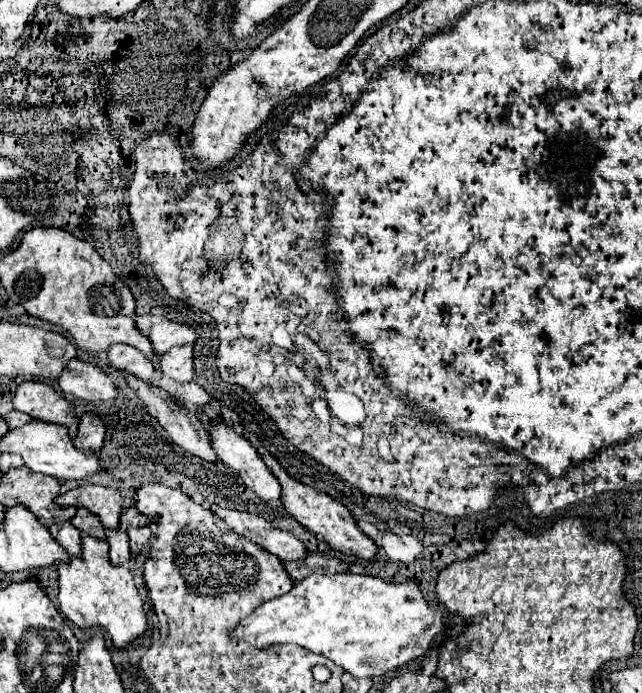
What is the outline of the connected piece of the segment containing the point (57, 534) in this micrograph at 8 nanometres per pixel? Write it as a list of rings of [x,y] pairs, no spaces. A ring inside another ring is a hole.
[[[70,521],[52,525],[50,533],[52,533],[52,537],[68,551],[70,557],[80,557],[80,553],[82,553],[82,549],[80,549],[80,545],[82,545],[82,543],[80,543],[82,533],[80,533]]]

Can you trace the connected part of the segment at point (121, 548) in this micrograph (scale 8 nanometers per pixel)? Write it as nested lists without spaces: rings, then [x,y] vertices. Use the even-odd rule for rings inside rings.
[[[118,529],[106,531],[106,541],[110,545],[110,563],[112,565],[124,565],[130,559],[130,547],[128,547],[128,535]]]

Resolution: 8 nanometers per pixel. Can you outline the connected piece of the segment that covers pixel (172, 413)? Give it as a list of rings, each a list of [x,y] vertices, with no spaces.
[[[124,373],[124,379],[126,379],[128,387],[142,399],[146,411],[152,417],[158,419],[160,427],[164,427],[168,431],[168,435],[170,435],[170,439],[172,439],[174,445],[182,447],[190,455],[196,455],[196,457],[200,457],[200,459],[204,459],[208,463],[220,463],[216,451],[212,449],[212,437],[210,437],[210,433],[204,429],[202,421],[194,413],[190,413],[188,409],[180,409],[178,405],[172,405],[172,401],[164,401],[164,393],[160,393],[160,389],[152,389],[152,385],[148,385],[148,381],[140,381],[136,377],[128,377],[126,373]]]

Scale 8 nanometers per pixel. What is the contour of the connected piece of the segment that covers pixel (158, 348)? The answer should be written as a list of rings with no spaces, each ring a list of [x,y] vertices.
[[[156,315],[136,317],[136,329],[150,339],[156,355],[166,353],[174,345],[188,345],[196,341],[196,333],[190,327]]]

